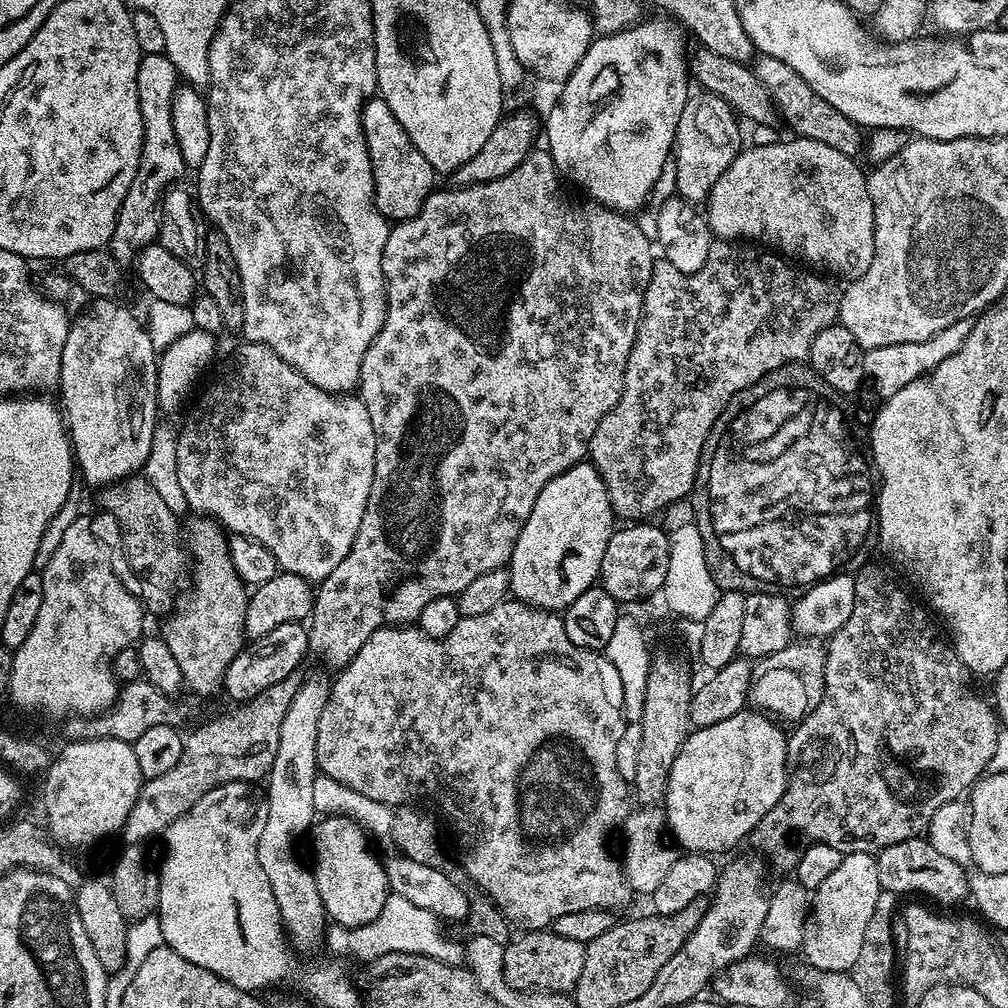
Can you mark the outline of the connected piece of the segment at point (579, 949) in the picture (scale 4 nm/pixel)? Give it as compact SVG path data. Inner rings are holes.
M528 930L514 940L504 949L504 981L507 984L521 992L571 993L575 989L582 974L585 945L570 938L558 938L550 930Z

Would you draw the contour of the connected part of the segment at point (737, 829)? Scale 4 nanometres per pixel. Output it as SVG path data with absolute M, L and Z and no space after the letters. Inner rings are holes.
M745 710L734 714L734 718L726 718L726 722L697 728L689 735L678 758L674 758L674 766L670 766L670 778L662 801L667 831L681 849L684 847L692 854L728 852L735 844L743 840L745 843L758 822L774 810L782 798L789 773L788 736L779 727L783 728L759 710Z

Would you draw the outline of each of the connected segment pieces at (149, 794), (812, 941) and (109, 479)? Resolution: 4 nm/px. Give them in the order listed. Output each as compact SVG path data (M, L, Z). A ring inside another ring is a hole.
M293 674L282 682L274 682L270 690L258 694L243 706L236 706L233 712L225 716L216 716L213 720L196 728L184 736L182 758L166 774L158 778L144 780L140 793L126 818L122 829L124 844L143 845L151 836L159 837L168 831L168 827L182 814L189 812L194 802L201 800L210 790L230 782L263 781L272 770L272 763L278 754L278 742L282 730L282 718L294 702L296 691L300 689L301 677Z
M849 852L831 874L822 881L810 896L810 911L804 924L804 943L802 953L808 961L807 967L817 968L823 972L851 973L852 967L858 962L858 953L862 950L862 938L866 935L866 926L871 918L874 905L878 903L881 892L878 882L878 862L871 852Z
M99 297L90 310L69 323L59 372L58 392L62 394L61 405L74 460L81 478L94 488L107 487L139 473L153 449L153 434L158 425L158 352L143 321L116 303L115 299Z

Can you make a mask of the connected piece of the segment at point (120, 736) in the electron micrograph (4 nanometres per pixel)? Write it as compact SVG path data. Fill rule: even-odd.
M137 678L134 681L125 683L117 691L116 700L105 710L99 712L97 716L88 719L72 718L67 721L64 728L64 740L127 740L129 742L137 740L140 735L150 730L154 726L183 725L183 720L188 716L188 708L184 704L176 704L173 697L162 694L158 686L154 686L150 681Z

